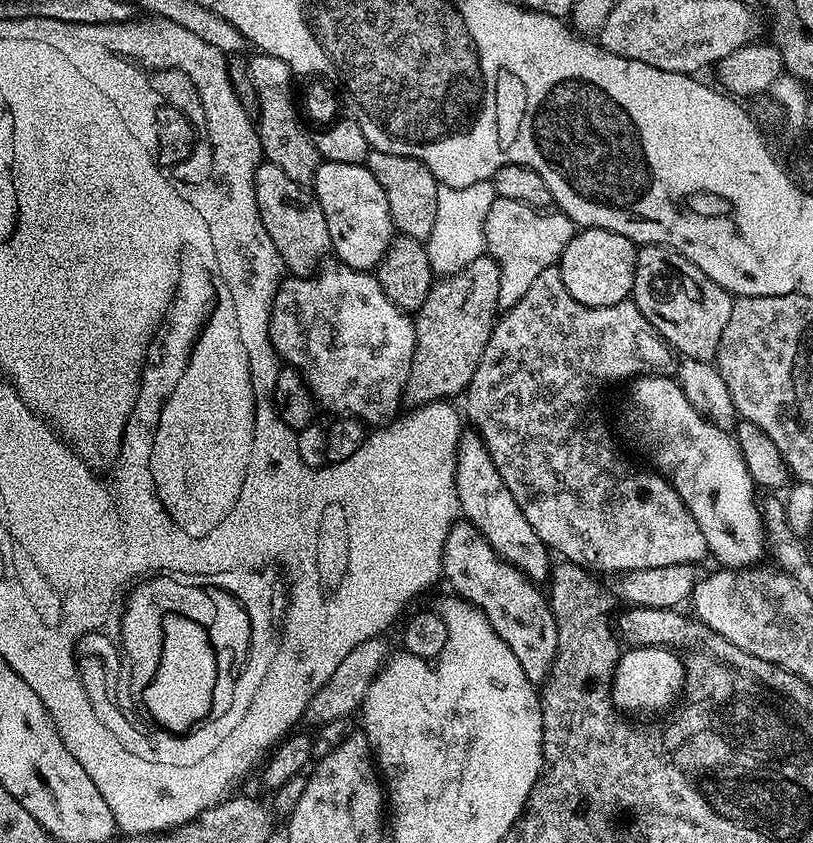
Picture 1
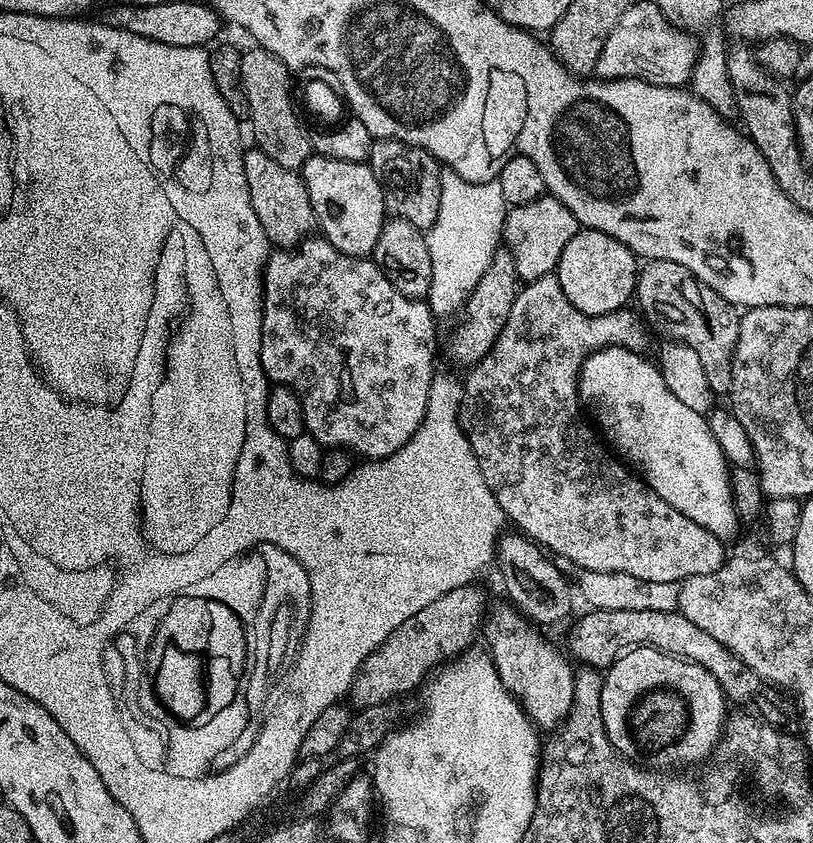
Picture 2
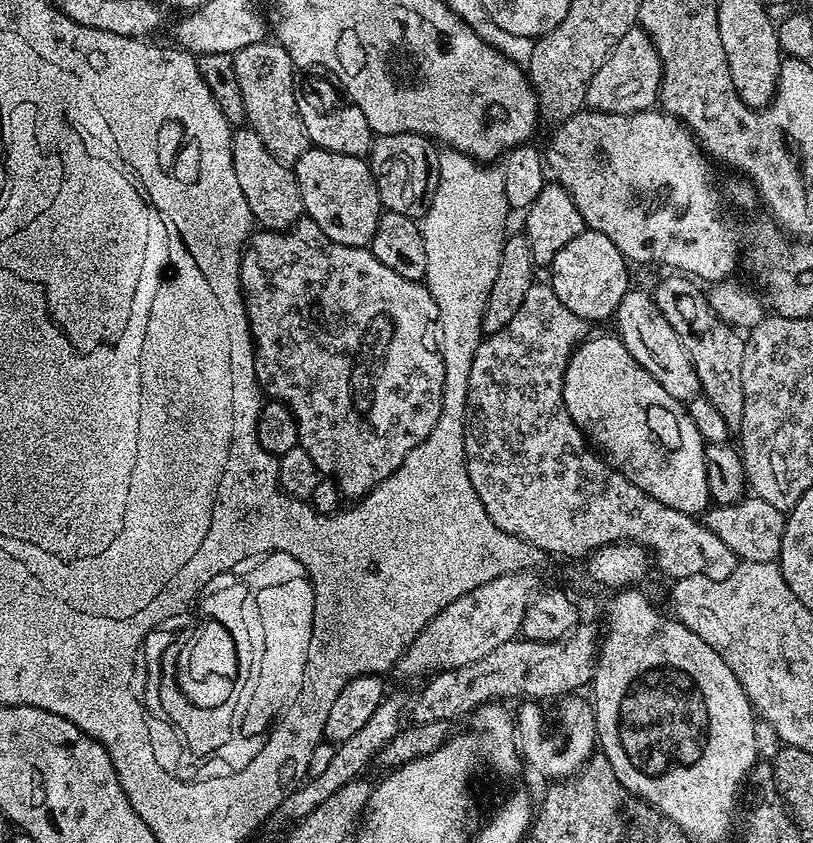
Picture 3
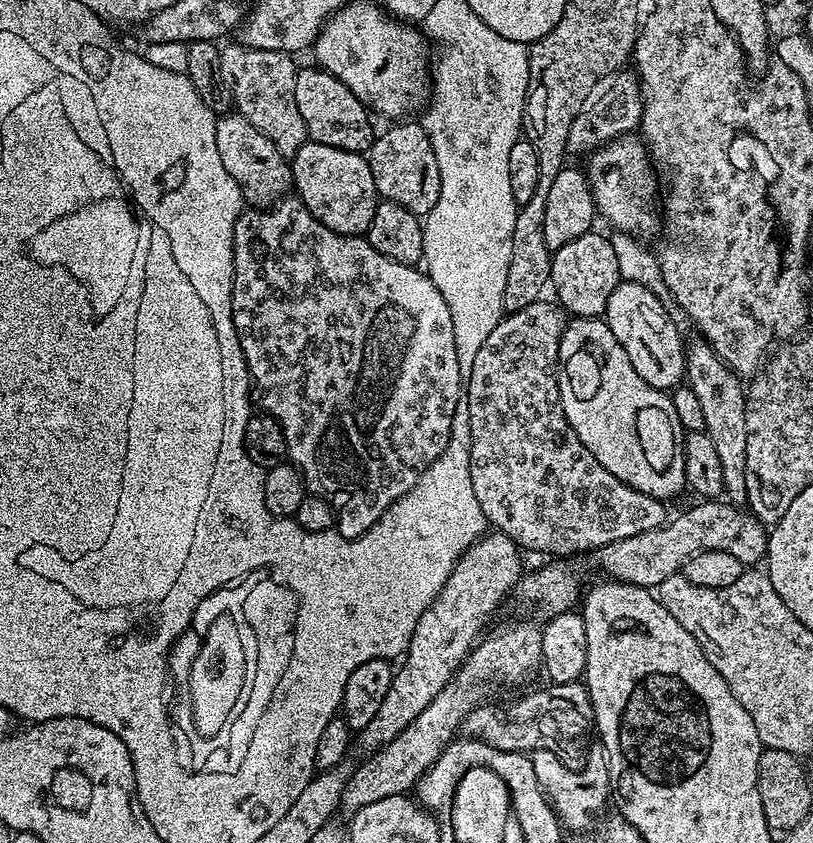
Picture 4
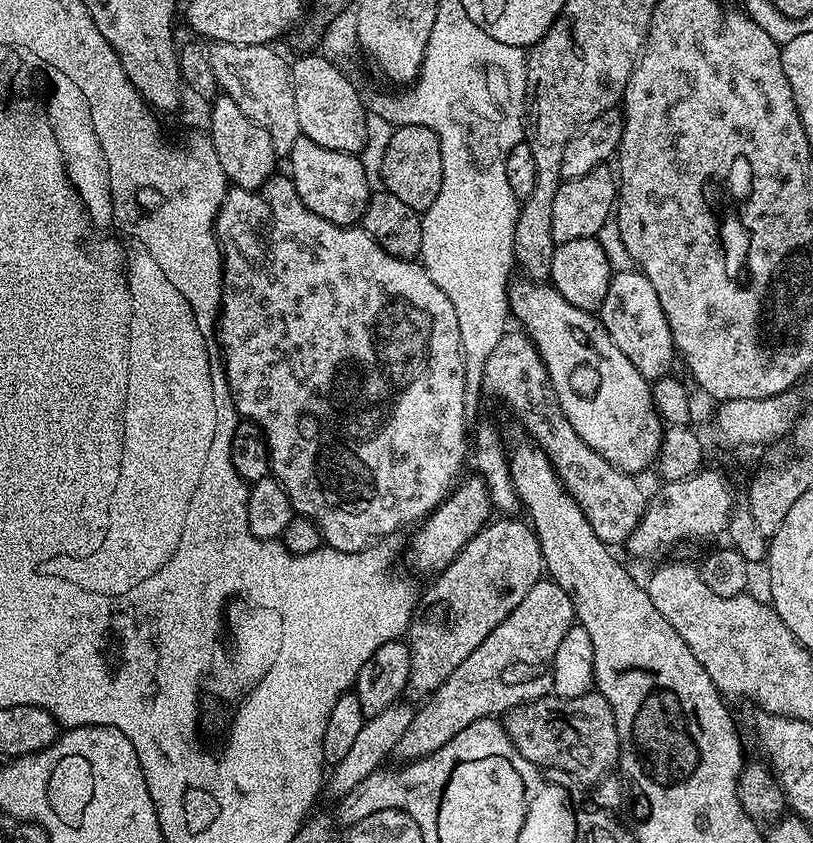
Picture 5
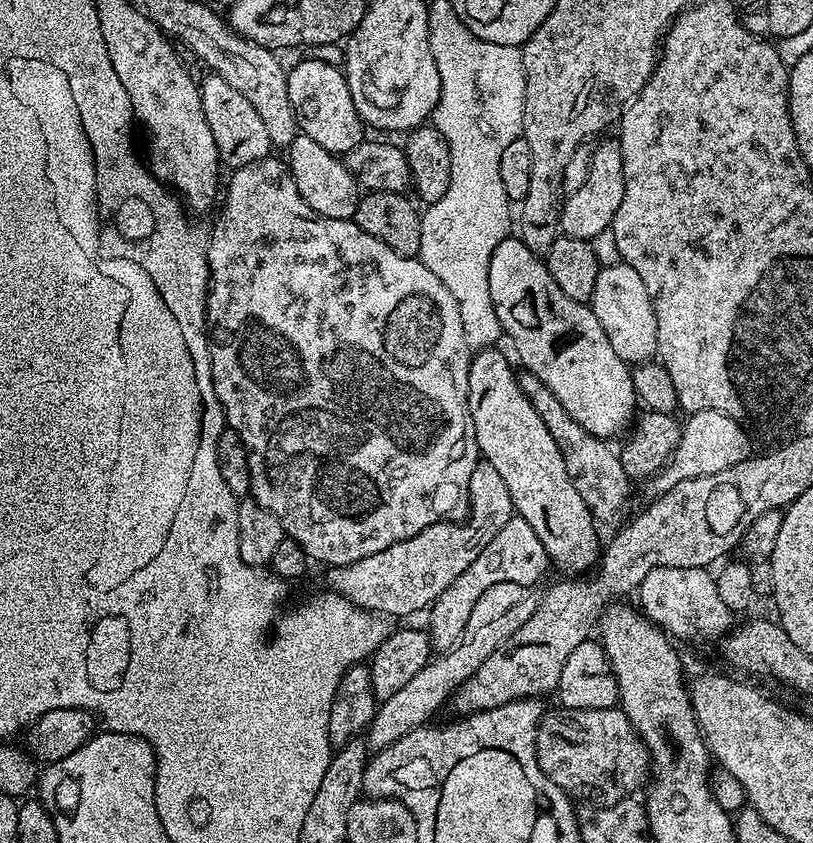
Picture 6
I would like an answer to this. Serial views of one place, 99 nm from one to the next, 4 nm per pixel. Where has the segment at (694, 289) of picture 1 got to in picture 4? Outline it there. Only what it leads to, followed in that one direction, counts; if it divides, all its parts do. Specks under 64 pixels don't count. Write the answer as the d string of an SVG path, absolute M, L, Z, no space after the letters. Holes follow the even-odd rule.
M689 339L686 344L684 357L686 384L694 390L694 394L698 394L702 414L706 417L704 431L714 442L714 450L718 450L718 459L722 462L724 496L731 503L740 506L748 498L746 494L746 402L748 401L746 388L741 377L725 364L724 359L708 345L707 340L695 339Z

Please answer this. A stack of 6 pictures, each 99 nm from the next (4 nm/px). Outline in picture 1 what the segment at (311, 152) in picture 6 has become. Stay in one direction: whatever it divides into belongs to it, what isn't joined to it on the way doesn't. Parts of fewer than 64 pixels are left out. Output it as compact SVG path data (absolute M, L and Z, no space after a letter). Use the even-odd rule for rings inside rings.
M324 160L316 171L314 195L322 214L326 214L335 259L351 268L375 269L394 235L390 206L386 206L386 194L378 186L378 178L364 164Z

